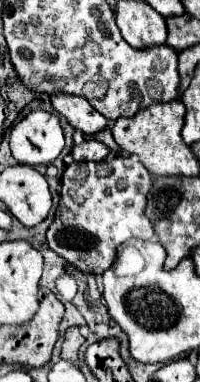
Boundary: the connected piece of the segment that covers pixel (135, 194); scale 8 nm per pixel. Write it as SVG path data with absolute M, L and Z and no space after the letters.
M117 156L103 162L73 162L71 166L67 166L61 178L61 202L55 212L55 222L47 232L47 246L77 270L85 274L103 274L107 266L111 266L111 258L115 258L117 246L131 238L151 240L155 236L151 222L143 214L151 182L153 176L135 156Z

